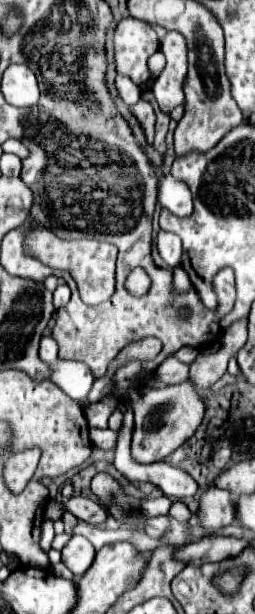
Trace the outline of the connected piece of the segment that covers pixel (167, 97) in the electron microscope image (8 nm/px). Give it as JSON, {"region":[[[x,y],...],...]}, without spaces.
{"region":[[[167,31],[161,41],[161,51],[167,57],[167,67],[153,85],[153,95],[163,113],[185,103],[183,85],[187,79],[187,43],[181,33]]]}

